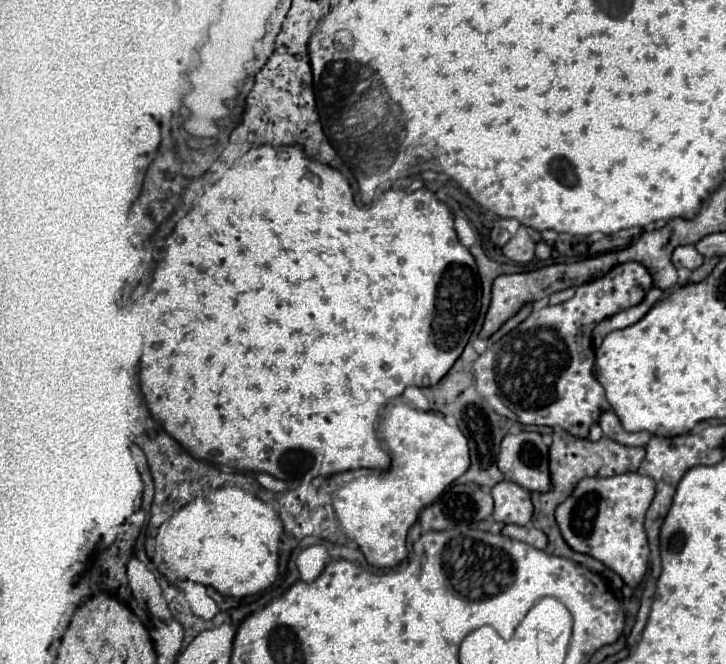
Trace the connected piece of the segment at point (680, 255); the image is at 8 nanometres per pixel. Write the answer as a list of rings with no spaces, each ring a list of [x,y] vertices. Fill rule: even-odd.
[[[681,245],[673,251],[673,265],[677,269],[687,267],[687,269],[697,269],[705,263],[705,257],[701,253],[697,253],[697,249],[693,245]]]

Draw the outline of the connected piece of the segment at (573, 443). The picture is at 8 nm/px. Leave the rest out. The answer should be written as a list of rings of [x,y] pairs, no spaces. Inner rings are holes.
[[[555,429],[553,431],[553,443],[549,447],[551,491],[545,491],[545,493],[533,491],[531,493],[531,501],[535,505],[535,513],[533,513],[533,521],[531,523],[549,537],[549,545],[547,545],[545,551],[551,553],[551,555],[557,555],[557,557],[571,559],[571,561],[575,561],[579,565],[585,565],[587,569],[591,569],[595,573],[601,573],[605,567],[595,557],[577,553],[577,551],[569,549],[569,545],[565,545],[565,541],[561,537],[561,531],[557,529],[557,521],[555,521],[553,513],[555,513],[557,505],[561,505],[561,501],[565,501],[565,497],[569,497],[569,493],[575,489],[579,479],[583,479],[583,477],[611,477],[611,475],[617,475],[617,473],[637,471],[637,467],[641,465],[643,457],[645,457],[645,449],[643,447],[625,447],[621,443],[609,441],[609,437],[601,437],[597,443],[593,443],[589,439],[573,437],[571,433],[565,433],[563,429]]]

